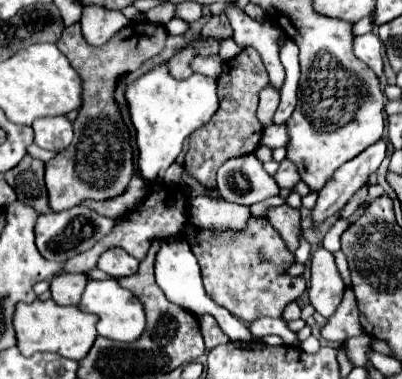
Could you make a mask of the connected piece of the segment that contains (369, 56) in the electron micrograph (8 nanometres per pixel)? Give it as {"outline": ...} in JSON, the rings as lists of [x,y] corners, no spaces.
{"outline":[[[373,32],[353,38],[353,54],[363,60],[377,76],[383,74],[383,46]]]}

